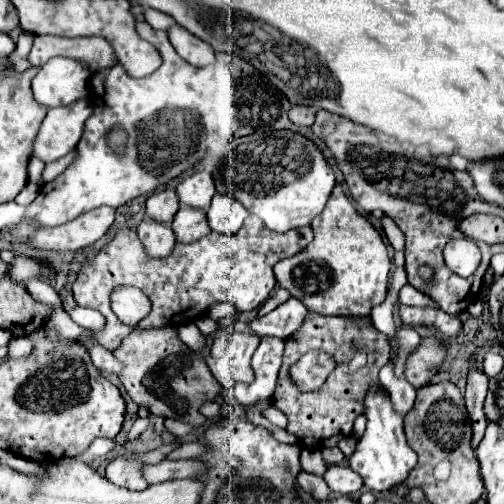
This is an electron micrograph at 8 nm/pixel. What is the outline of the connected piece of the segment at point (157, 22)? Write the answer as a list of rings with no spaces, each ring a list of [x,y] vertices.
[[[146,8],[144,10],[144,18],[146,18],[146,22],[154,28],[154,30],[168,30],[172,24],[174,24],[174,20],[172,20],[172,16],[168,16],[168,14],[164,14],[164,12],[158,12],[158,10],[152,10],[152,8]]]

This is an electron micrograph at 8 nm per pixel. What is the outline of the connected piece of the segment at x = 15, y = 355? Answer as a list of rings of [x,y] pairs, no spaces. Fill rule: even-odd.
[[[12,338],[8,344],[8,358],[10,360],[22,360],[32,354],[32,340],[30,338]]]

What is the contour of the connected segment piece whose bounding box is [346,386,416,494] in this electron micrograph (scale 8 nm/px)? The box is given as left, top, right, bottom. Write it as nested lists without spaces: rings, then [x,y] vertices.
[[[370,386],[364,396],[362,406],[364,406],[362,414],[366,416],[366,432],[358,440],[354,454],[346,460],[348,460],[348,468],[354,470],[364,480],[364,486],[378,494],[378,492],[392,490],[392,486],[396,486],[408,476],[408,472],[416,464],[416,454],[406,442],[404,428],[402,428],[402,416],[394,410],[394,404],[386,388]]]

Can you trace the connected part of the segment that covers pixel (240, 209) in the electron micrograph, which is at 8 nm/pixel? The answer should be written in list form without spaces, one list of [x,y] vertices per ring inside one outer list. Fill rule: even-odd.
[[[216,192],[206,216],[208,216],[210,228],[214,232],[236,234],[242,228],[242,222],[248,216],[248,210],[234,198]]]

